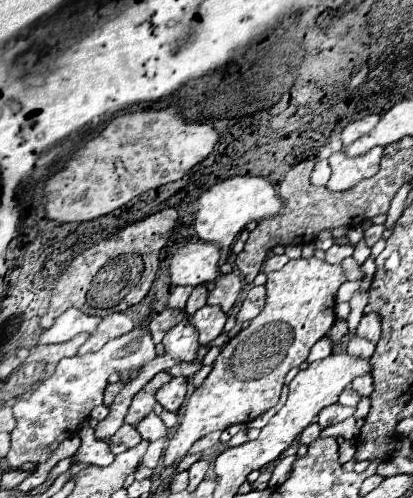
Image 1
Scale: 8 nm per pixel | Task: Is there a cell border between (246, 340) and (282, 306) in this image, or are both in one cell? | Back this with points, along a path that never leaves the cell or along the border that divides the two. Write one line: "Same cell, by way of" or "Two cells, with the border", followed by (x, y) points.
Same cell, by way of (263, 318)

